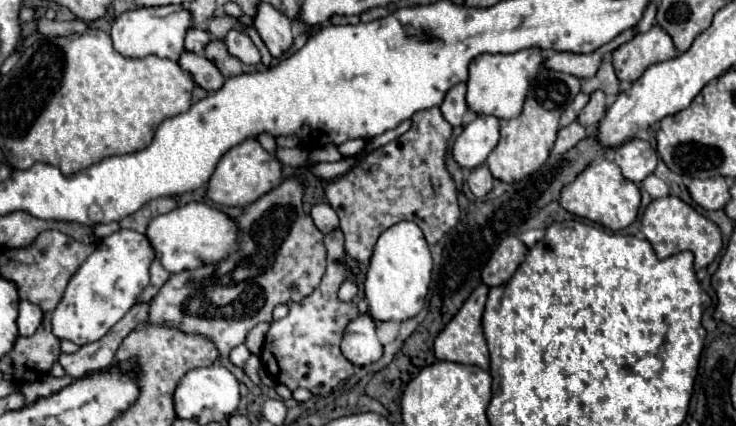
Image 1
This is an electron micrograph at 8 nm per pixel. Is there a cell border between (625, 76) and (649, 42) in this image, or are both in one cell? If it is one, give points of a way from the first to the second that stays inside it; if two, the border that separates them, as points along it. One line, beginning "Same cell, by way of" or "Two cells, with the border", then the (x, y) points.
Same cell, by way of (644, 61)

